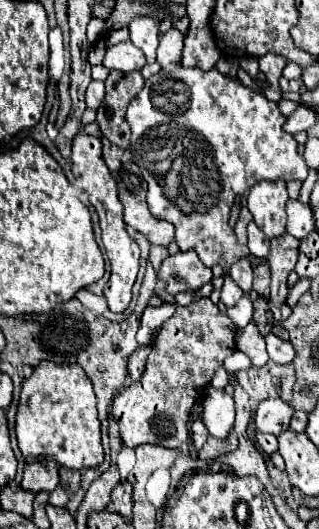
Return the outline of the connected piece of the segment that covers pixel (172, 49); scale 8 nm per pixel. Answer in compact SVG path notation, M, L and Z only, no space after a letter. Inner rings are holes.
M169 29L161 41L159 41L159 49L157 49L157 63L163 69L175 69L177 61L181 59L181 51L183 51L183 39L185 35L177 29Z

